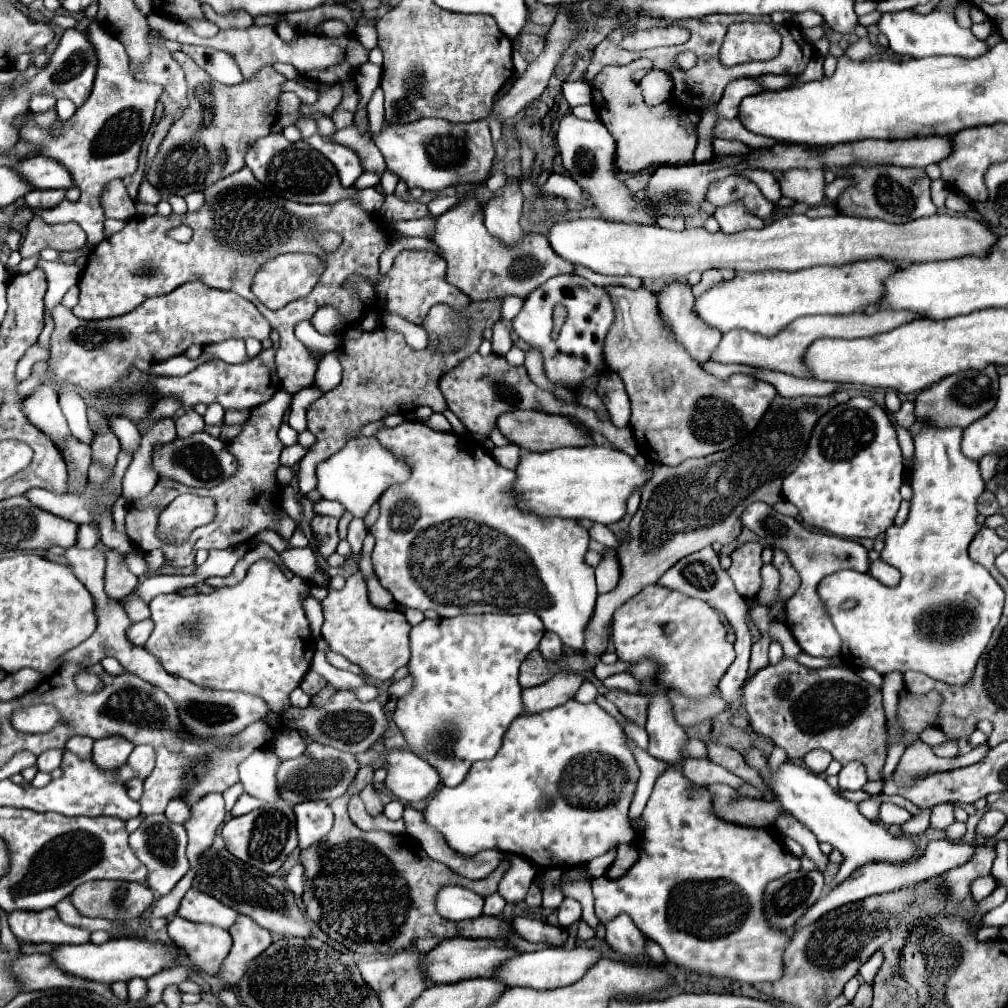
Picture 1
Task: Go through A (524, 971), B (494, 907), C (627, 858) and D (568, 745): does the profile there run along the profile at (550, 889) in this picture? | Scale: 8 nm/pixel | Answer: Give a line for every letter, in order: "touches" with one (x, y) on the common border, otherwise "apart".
A: apart
B: apart
C: apart
D: touches (555, 866)

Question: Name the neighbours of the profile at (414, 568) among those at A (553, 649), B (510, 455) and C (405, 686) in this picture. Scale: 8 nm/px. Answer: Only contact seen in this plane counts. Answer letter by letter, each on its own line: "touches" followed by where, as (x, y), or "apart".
A: touches (556, 634)
B: touches (500, 463)
C: apart

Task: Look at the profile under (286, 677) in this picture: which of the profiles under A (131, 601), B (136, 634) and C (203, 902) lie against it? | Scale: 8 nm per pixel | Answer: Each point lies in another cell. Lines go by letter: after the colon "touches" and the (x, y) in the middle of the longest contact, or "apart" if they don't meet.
A: touches (149, 609)
B: touches (152, 630)
C: apart

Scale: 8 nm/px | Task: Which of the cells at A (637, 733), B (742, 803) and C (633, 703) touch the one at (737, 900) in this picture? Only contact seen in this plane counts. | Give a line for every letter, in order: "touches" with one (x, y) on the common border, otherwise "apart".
A: touches (647, 736)
B: touches (731, 820)
C: touches (647, 706)

